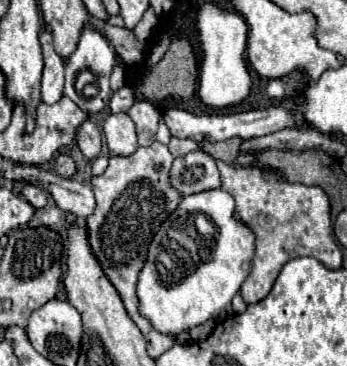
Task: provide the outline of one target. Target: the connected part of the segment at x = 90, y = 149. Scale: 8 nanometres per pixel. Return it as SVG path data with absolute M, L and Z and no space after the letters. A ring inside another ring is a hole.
M86 120L80 128L78 128L78 136L76 136L76 142L78 142L78 148L82 150L82 154L88 158L88 160L94 160L98 158L100 154L100 148L102 148L102 131L101 129ZM82 140L82 142L80 142Z

